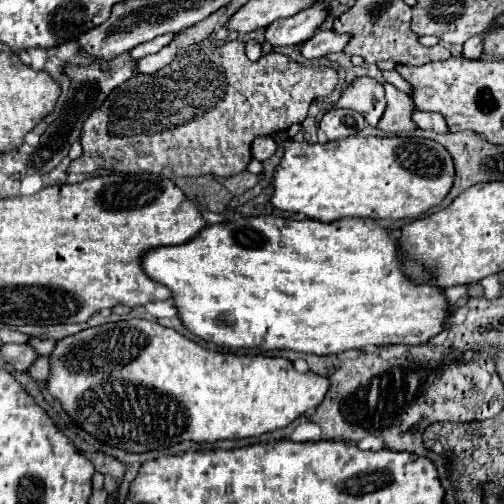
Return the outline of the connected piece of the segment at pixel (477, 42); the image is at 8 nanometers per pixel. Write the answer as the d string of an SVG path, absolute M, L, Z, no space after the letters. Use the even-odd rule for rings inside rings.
M476 35L476 37L470 37L466 43L464 43L464 57L466 59L478 59L484 51L484 37L482 35Z

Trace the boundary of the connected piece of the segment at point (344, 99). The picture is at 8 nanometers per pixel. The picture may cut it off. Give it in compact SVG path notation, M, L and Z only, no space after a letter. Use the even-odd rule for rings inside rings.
M360 77L346 87L346 91L342 93L336 107L352 109L352 111L360 113L368 125L376 127L376 123L380 121L380 117L386 109L384 87L376 79Z

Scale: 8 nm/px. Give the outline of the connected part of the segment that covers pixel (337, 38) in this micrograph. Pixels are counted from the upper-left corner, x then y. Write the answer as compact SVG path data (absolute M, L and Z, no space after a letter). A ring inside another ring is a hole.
M332 29L328 31L318 31L314 37L310 37L304 45L302 45L302 55L308 59L314 57L324 57L328 53L336 53L342 51L348 43L350 43L350 33L336 33Z

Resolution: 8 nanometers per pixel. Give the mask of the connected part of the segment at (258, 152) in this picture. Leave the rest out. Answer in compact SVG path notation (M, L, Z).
M258 137L252 143L252 157L258 161L266 161L276 153L276 143L272 137Z

